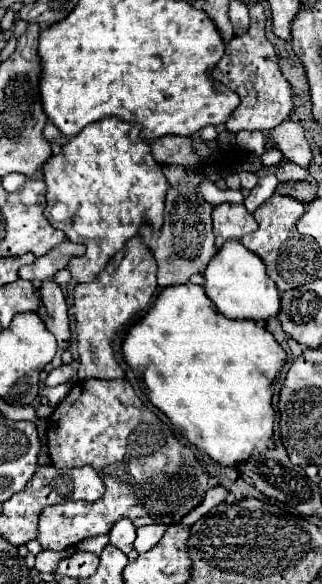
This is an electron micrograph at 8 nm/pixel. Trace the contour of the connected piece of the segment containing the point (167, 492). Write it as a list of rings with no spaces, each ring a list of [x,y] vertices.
[[[126,378],[76,382],[46,422],[52,466],[78,468],[88,464],[106,484],[106,492],[96,502],[46,506],[40,514],[38,528],[42,548],[66,550],[84,538],[108,534],[120,518],[128,518],[136,528],[178,522],[218,484],[218,480],[202,468],[196,454],[140,402]]]

